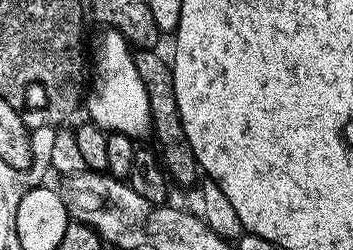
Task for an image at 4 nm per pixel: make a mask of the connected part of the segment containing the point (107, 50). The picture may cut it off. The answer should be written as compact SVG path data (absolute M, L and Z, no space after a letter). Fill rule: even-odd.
M104 29L96 50L90 53L90 88L86 93L87 120L108 133L121 133L133 139L148 137L152 132L150 99L146 95L146 83L138 75L133 46L117 29Z

